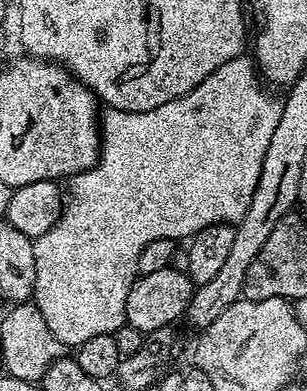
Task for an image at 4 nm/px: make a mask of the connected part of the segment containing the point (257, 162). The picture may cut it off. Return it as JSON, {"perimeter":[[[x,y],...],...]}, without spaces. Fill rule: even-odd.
{"perimeter":[[[241,54],[204,77],[187,95],[156,109],[132,113],[106,107],[101,112],[96,165],[84,173],[86,183],[71,182],[74,184],[56,225],[34,240],[36,281],[32,301],[63,348],[77,349],[91,337],[113,335],[126,323],[128,289],[139,276],[140,253],[151,241],[186,241],[208,225],[236,225],[248,213],[264,155],[282,112],[282,99],[266,90],[253,58]]]}

